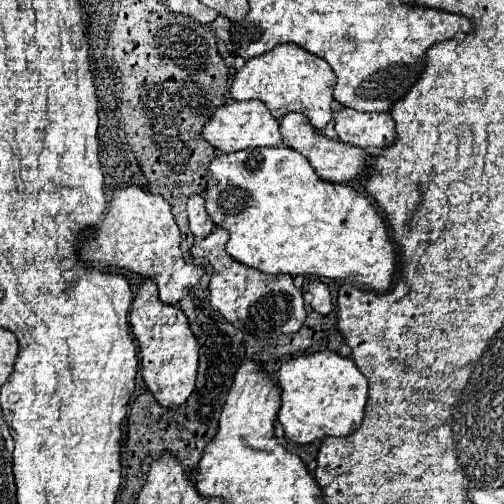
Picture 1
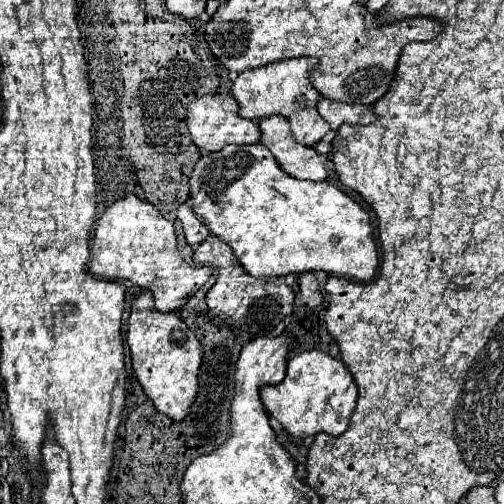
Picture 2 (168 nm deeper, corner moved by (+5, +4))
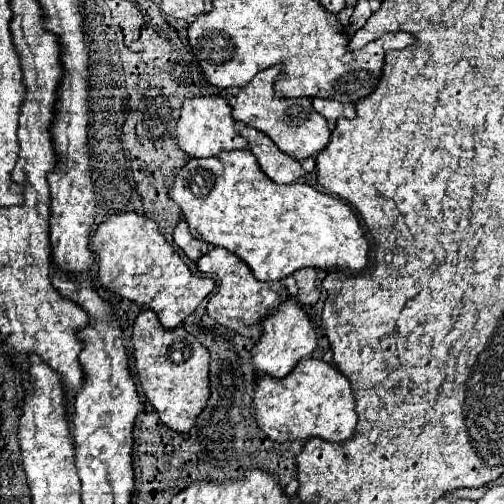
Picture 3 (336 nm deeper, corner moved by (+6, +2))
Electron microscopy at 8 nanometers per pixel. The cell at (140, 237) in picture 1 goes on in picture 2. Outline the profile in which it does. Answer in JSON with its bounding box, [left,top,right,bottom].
[89,195,211,311]

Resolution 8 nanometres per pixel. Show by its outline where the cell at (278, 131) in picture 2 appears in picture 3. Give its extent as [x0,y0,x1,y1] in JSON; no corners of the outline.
[236,123,306,183]

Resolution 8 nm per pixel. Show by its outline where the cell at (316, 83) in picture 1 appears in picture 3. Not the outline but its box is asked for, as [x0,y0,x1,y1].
[232,67,332,161]

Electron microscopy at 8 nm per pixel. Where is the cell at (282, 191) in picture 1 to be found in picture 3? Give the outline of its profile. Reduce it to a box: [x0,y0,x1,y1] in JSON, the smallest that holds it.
[172,149,368,281]

